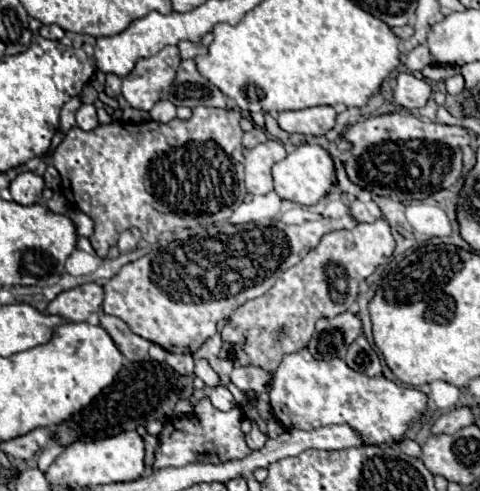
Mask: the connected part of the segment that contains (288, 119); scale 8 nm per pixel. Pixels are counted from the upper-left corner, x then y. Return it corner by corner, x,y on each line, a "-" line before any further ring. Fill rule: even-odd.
328,105
310,107
300,111
284,111
278,115
278,125
286,133
300,135
326,135
336,121
336,111

